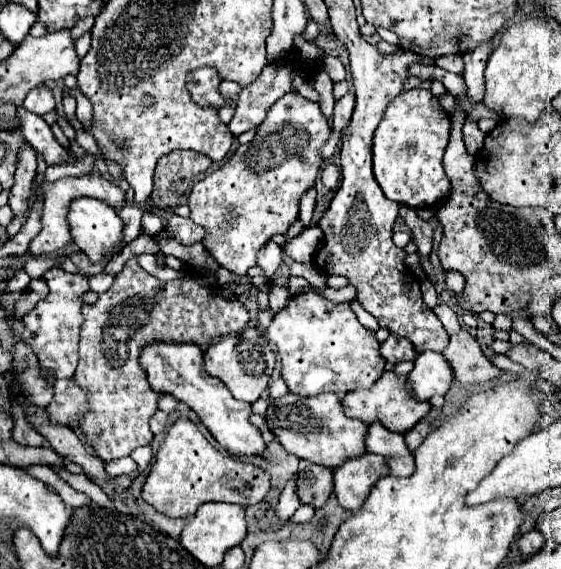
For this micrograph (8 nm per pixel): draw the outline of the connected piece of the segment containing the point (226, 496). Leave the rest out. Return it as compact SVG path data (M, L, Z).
M178 418L168 426L164 444L142 486L142 500L170 518L190 518L204 502L230 502L252 506L262 502L270 490L270 474L254 464L240 462L216 450L188 418Z

